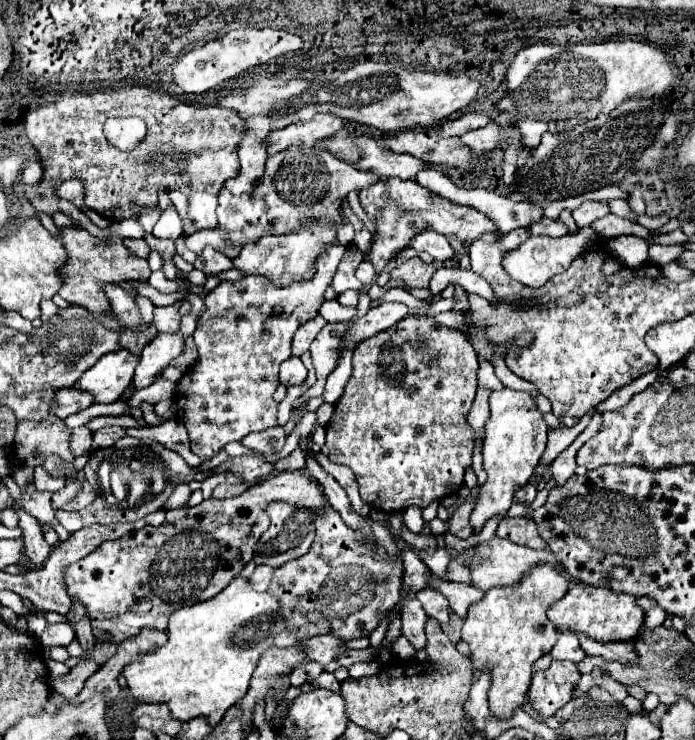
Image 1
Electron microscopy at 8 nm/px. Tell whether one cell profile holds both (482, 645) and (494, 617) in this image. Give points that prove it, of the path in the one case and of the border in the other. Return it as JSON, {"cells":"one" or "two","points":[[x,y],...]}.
{"cells":"one","points":[[489,632]]}

